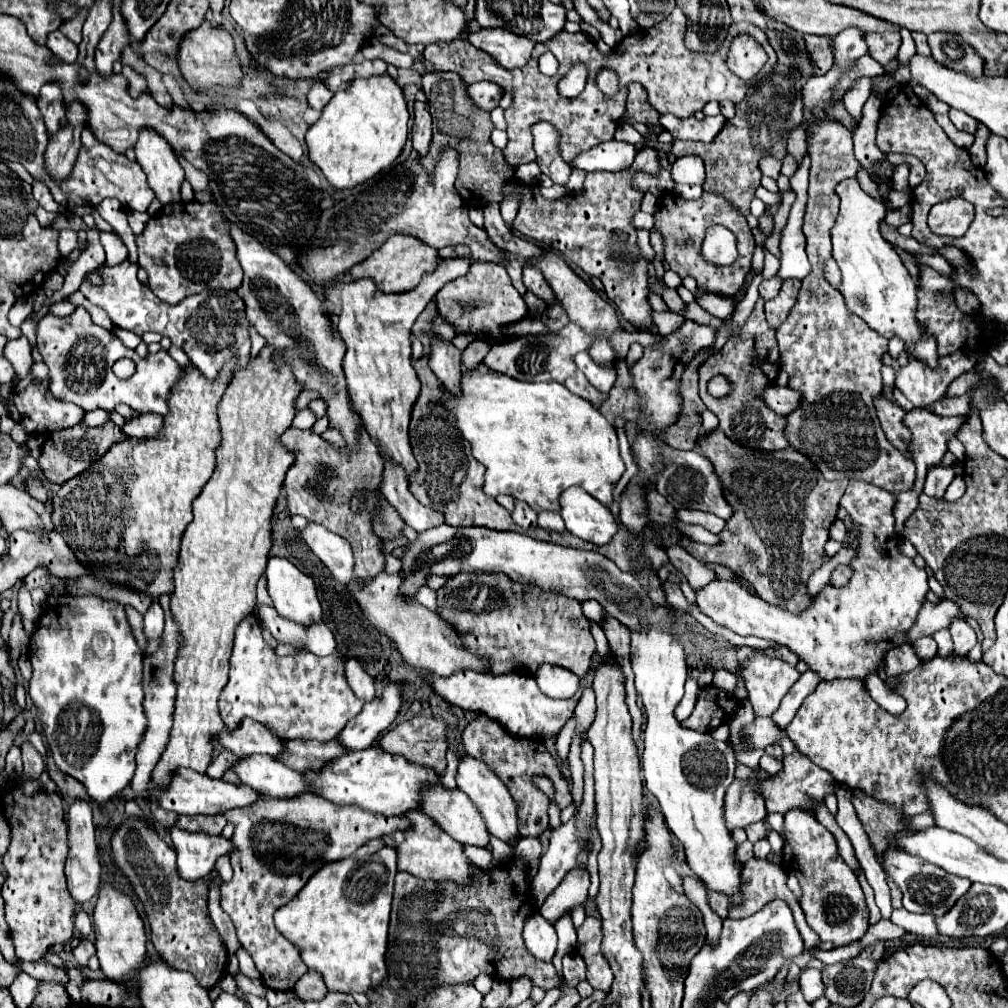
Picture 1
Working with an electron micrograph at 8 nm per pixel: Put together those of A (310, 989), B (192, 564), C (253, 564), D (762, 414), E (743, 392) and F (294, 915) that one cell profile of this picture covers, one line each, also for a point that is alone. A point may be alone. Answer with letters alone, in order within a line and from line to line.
A
B C
D E
F

